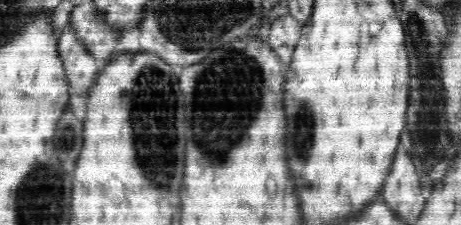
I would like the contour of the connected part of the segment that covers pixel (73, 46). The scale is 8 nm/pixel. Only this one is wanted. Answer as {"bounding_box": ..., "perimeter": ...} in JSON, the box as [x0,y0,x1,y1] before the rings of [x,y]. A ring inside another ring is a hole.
{"bounding_box":[57,27,102,94],"perimeter":[[[71,27],[63,28],[58,40],[57,56],[63,61],[70,94],[86,92],[95,84],[102,64],[89,51],[81,47],[75,31]]]}

